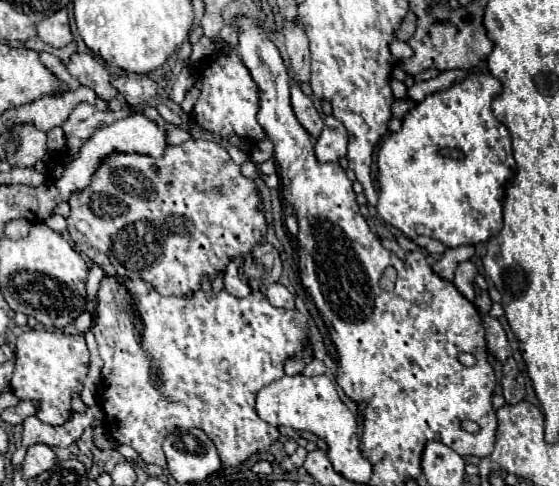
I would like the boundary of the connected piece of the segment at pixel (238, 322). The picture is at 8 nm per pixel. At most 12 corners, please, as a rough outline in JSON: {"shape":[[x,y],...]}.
{"shape":[[104,277],[104,425],[167,469],[202,429],[222,465],[268,451],[256,393],[308,319],[210,281]]}

